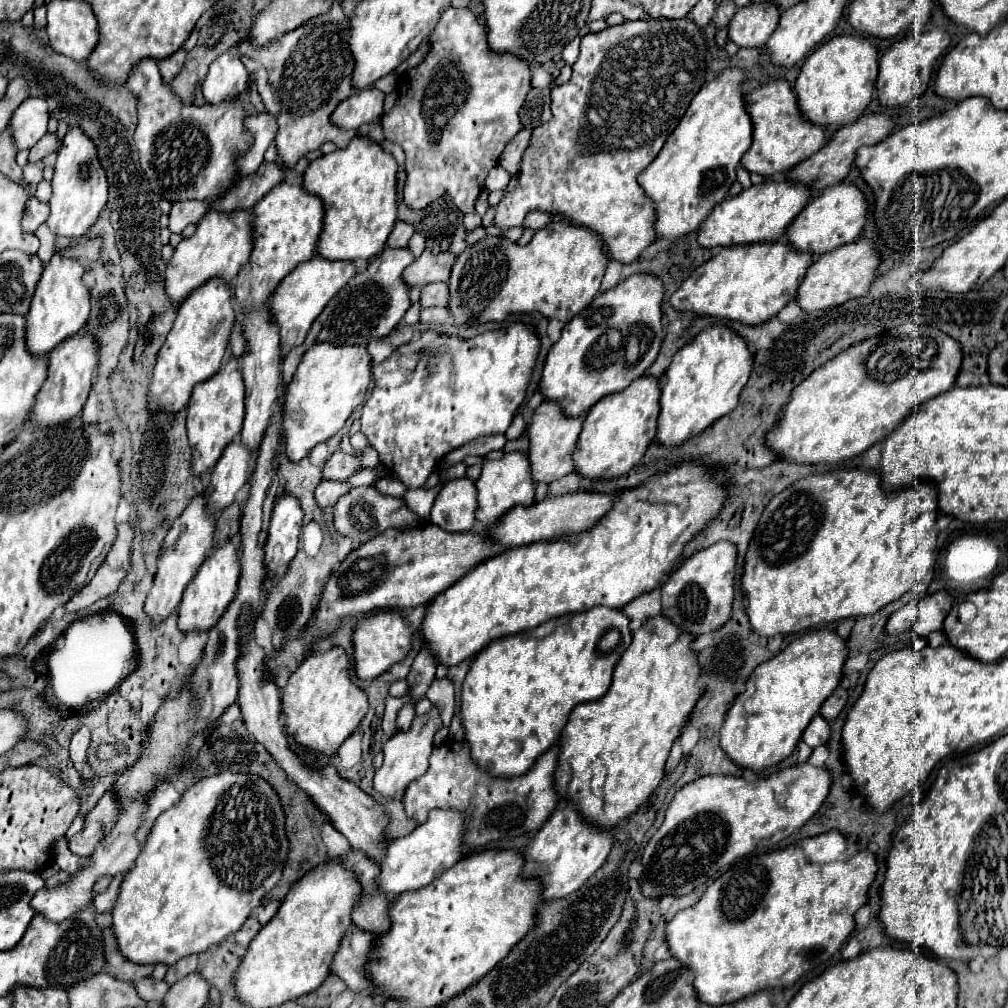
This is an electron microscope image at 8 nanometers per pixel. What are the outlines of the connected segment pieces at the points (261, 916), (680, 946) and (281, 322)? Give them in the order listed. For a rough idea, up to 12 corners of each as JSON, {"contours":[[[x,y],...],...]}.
{"contours":[[[266,901],[256,909],[260,925],[276,915],[280,901]],[[840,831],[736,861],[666,925],[708,1005],[790,987],[856,929]],[[322,257],[282,279],[270,309],[282,355],[358,273]]]}

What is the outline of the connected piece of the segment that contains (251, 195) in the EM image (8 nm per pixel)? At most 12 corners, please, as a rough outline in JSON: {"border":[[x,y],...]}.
{"border":[[264,161],[214,203],[218,211],[250,209],[284,181],[280,163]]}

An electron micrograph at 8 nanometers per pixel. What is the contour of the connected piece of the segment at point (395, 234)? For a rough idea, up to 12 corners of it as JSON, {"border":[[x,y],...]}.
{"border":[[398,221],[390,233],[390,247],[408,247],[414,227]]}

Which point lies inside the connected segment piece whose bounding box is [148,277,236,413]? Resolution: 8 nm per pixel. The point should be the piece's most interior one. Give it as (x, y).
(194, 349)

